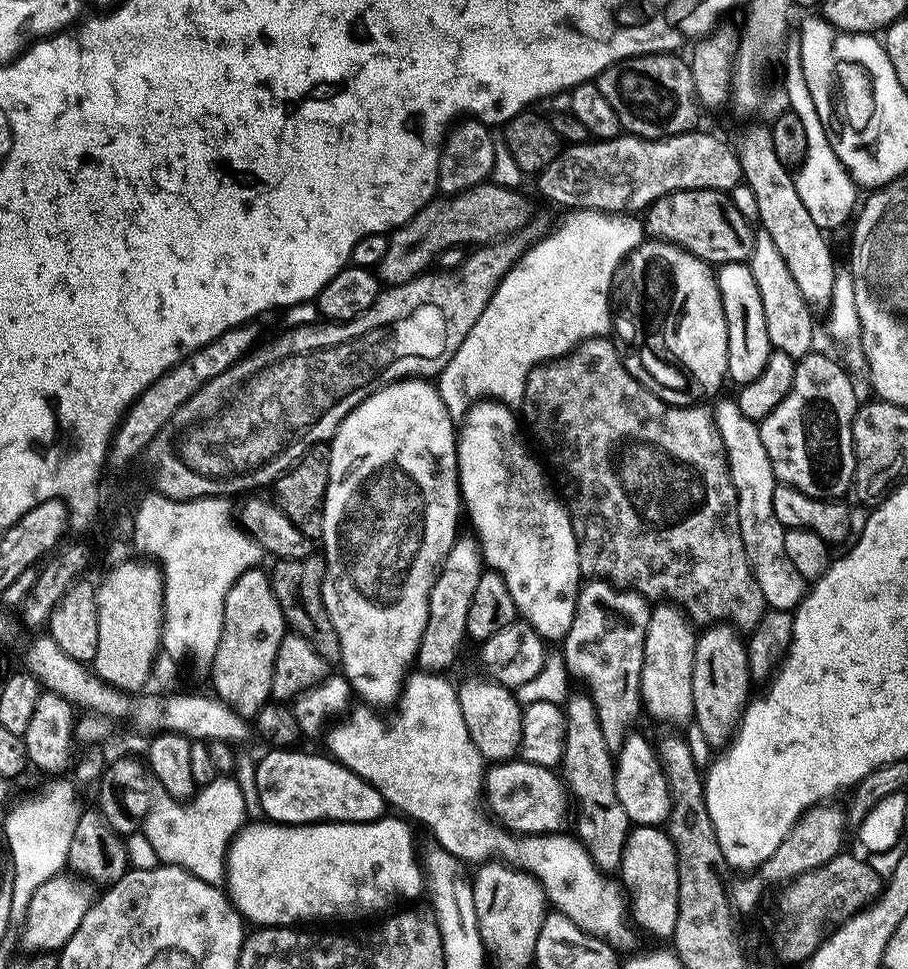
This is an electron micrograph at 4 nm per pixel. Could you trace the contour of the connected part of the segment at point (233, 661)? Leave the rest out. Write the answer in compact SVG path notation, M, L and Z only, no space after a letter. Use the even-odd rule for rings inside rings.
M257 566L246 570L246 574L230 586L230 594L226 594L222 634L210 673L218 699L245 718L255 718L262 706L269 703L274 658L286 634L282 606L278 606L278 598L274 598L272 593L269 573L262 569Z

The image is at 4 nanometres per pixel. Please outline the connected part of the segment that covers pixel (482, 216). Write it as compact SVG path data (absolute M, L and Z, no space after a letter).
M483 182L456 195L444 194L441 200L427 201L405 224L391 229L386 254L378 265L379 279L388 286L405 284L429 271L448 248L483 246L517 233L527 225L524 223L532 214L532 204L516 191L520 190Z

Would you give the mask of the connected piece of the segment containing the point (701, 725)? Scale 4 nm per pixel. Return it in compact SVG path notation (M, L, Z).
M713 624L696 637L694 654L694 728L715 750L723 750L732 743L744 710L750 703L748 691L754 681L748 669L748 645L741 633L731 624Z

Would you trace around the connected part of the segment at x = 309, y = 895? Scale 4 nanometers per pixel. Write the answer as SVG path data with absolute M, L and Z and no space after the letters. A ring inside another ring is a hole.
M381 818L372 820L368 824L337 824L335 822L321 822L318 824L278 824L263 822L264 824L245 823L244 827L232 837L228 845L226 861L226 891L236 906L237 912L245 921L256 926L296 926L299 920L324 920L327 916L368 916L371 912L387 913L399 900L412 900L419 892L426 888L426 876L422 871L421 861L416 860L416 848L412 845L412 832L403 824L405 821Z

